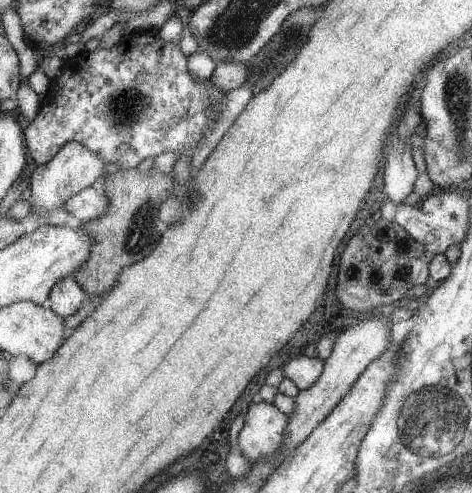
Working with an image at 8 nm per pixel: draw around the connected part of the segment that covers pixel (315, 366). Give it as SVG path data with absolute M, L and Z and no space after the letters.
M301 353L298 357L293 357L282 367L283 376L287 377L299 390L308 389L316 384L323 372L324 361L321 359L305 357Z

